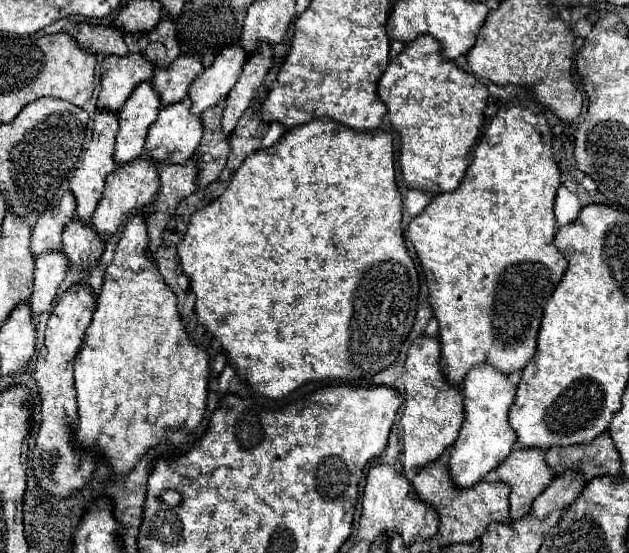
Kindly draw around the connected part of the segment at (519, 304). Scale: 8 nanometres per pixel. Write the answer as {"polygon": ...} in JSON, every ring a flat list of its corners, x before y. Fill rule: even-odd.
{"polygon":[[505,103,479,139,473,161,457,191,437,195,407,227,429,287,429,305,439,323,443,377,461,387,467,371,487,363,509,375,521,371,535,355,543,307,567,271,567,259,553,245,555,193,561,173,551,151,551,129,535,103,527,107]]}

